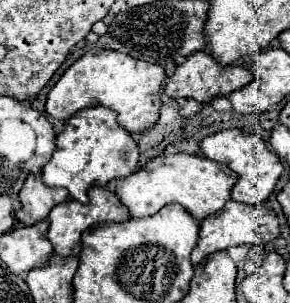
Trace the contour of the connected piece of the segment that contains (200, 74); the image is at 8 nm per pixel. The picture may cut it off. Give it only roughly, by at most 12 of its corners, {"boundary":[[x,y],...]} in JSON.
{"boundary":[[194,52],[168,80],[170,98],[210,102],[252,80],[244,66],[222,66]]}

